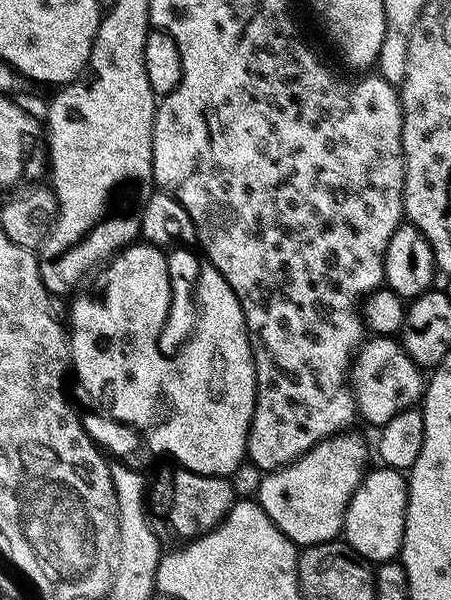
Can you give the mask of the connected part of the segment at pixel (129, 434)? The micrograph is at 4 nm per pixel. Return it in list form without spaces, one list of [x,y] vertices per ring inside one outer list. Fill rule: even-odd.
[[[131,243],[114,254],[94,274],[94,277],[96,276],[95,282],[88,289],[80,288],[70,298],[72,301],[71,325],[69,321],[69,340],[71,342],[73,377],[79,380],[80,387],[87,392],[87,397],[91,400],[91,405],[95,408],[96,415],[99,416],[96,421],[90,422],[88,420],[85,428],[90,433],[91,439],[96,445],[102,447],[108,454],[113,453],[111,455],[114,455],[116,458],[127,459],[130,453],[135,453],[138,449],[147,448],[151,453],[160,453],[163,457],[172,457],[175,460],[172,462],[176,466],[188,469],[194,473],[209,475],[210,477],[230,478],[231,474],[235,472],[235,468],[238,465],[244,464],[247,456],[247,436],[251,430],[251,420],[253,419],[253,411],[255,410],[255,360],[251,354],[251,340],[247,334],[247,324],[245,323],[243,308],[237,299],[237,295],[233,295],[229,283],[225,283],[221,271],[217,271],[217,267],[213,267],[211,261],[206,259],[200,260],[200,265],[195,269],[195,283],[189,287],[189,295],[193,297],[193,305],[199,309],[199,317],[201,317],[201,321],[199,321],[199,327],[201,327],[199,335],[201,337],[197,337],[197,345],[201,343],[199,347],[203,347],[203,343],[223,343],[223,347],[221,349],[199,349],[197,347],[197,355],[199,355],[197,359],[177,359],[177,347],[173,351],[163,351],[161,349],[161,321],[155,321],[155,319],[149,319],[147,321],[147,317],[163,317],[165,315],[165,311],[167,311],[167,307],[169,307],[171,299],[173,299],[173,291],[176,288],[173,282],[171,282],[171,265],[167,262],[167,257],[163,253],[166,252],[157,245]],[[213,329],[215,329],[215,335],[217,335],[215,341],[203,341],[205,339],[205,331],[207,333],[213,333]]]

